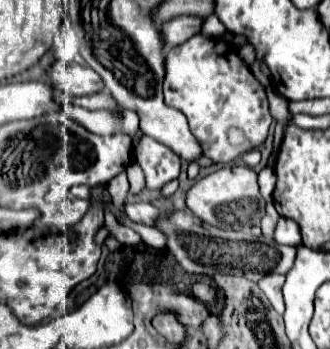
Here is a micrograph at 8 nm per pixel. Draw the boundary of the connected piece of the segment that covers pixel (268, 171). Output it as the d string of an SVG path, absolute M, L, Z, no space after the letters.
M273 167L261 169L261 173L259 173L259 185L261 185L261 193L263 193L263 197L267 201L271 201L271 193L275 189L275 181L277 181L277 177L275 177Z

